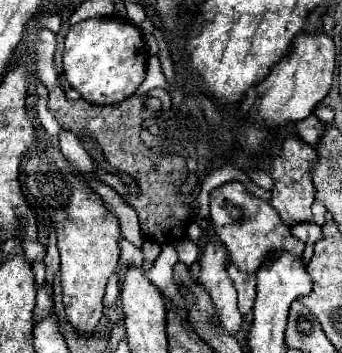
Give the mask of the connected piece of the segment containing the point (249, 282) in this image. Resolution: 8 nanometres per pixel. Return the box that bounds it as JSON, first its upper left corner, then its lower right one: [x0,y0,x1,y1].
[228,266,256,314]

